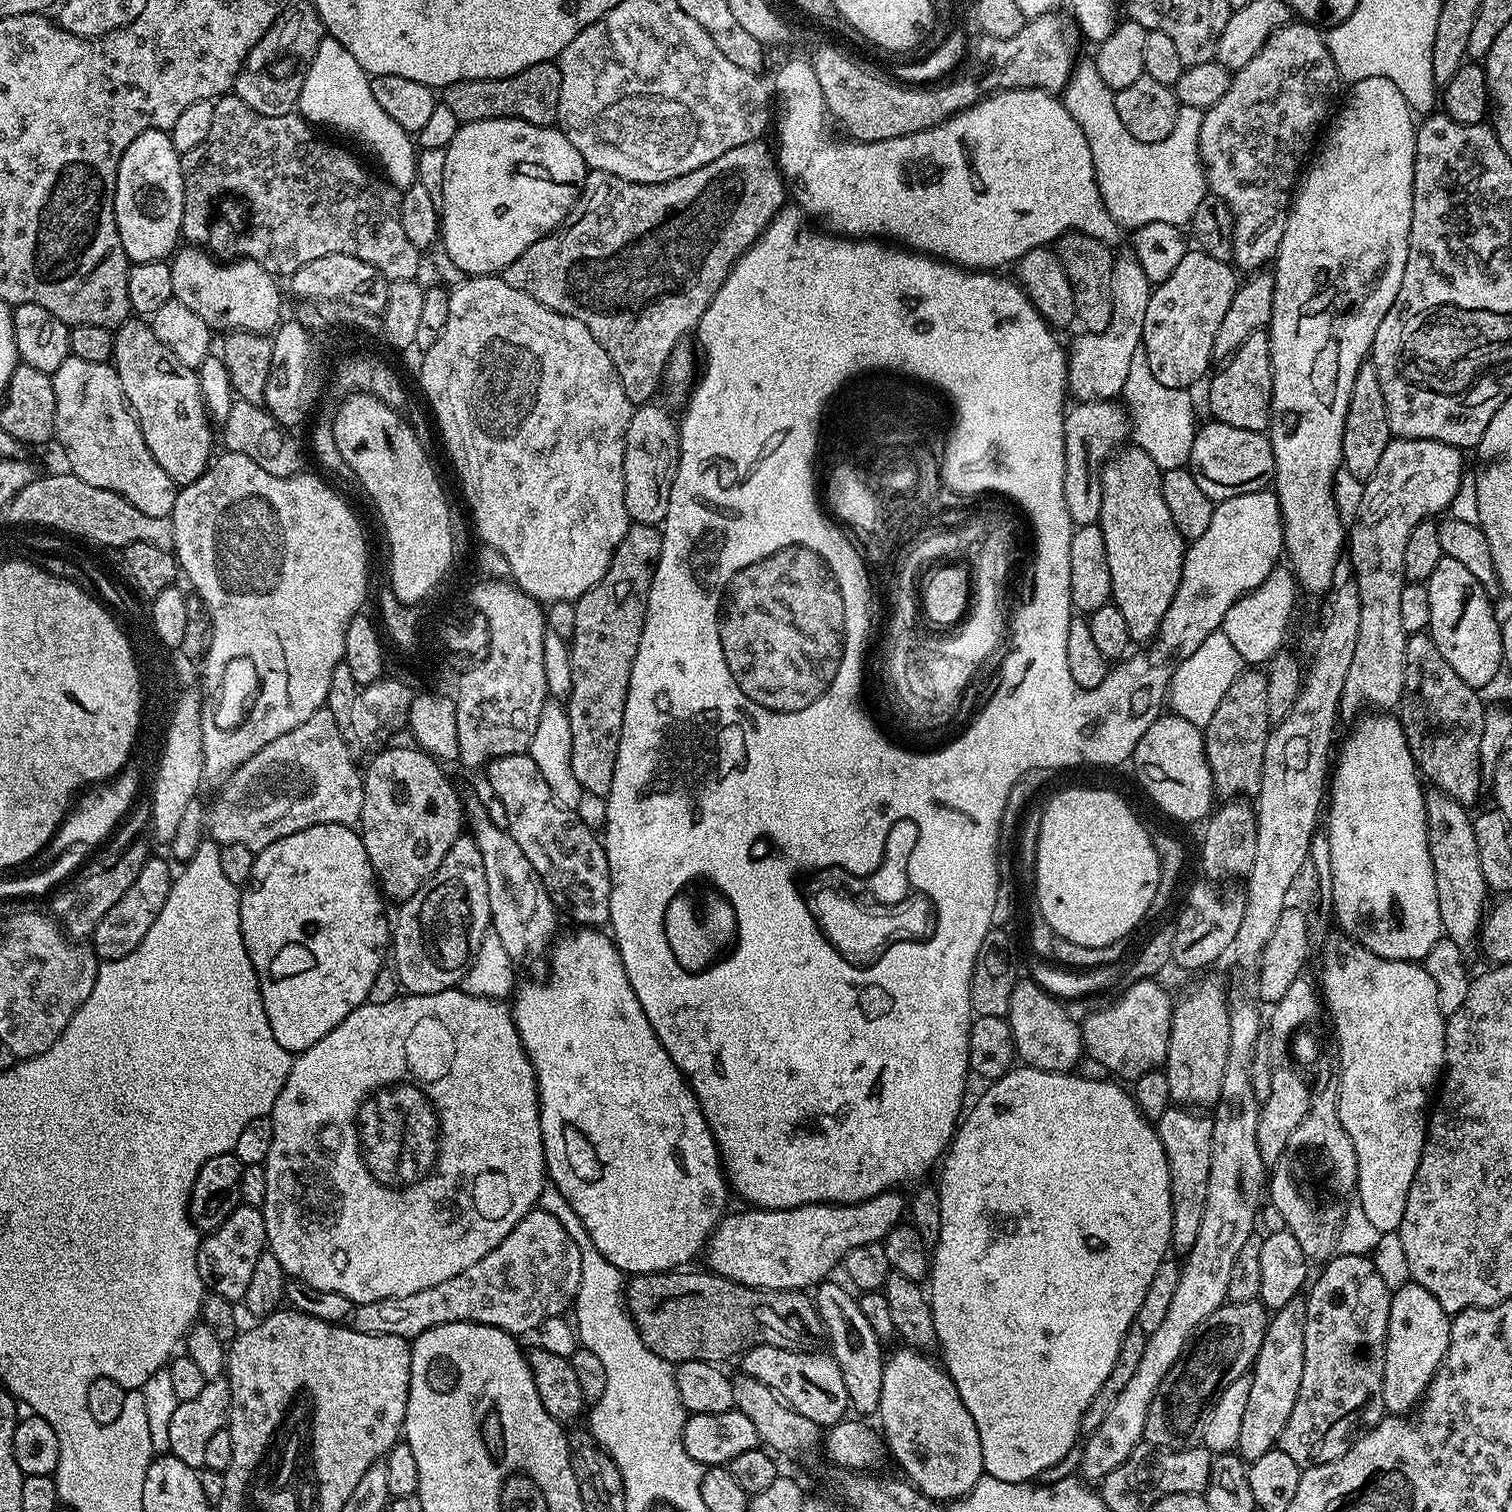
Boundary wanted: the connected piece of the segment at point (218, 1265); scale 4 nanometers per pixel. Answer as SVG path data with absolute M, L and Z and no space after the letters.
M241 1204L235 1208L230 1218L222 1222L222 1226L218 1226L201 1239L198 1249L198 1274L205 1289L233 1302L243 1301L246 1286L250 1286L250 1278L254 1275L254 1265L266 1250L267 1243L263 1211L252 1208L249 1204Z

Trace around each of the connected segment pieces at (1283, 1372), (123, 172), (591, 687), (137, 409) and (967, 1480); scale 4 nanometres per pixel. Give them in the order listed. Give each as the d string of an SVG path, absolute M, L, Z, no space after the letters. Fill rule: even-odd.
M1289 1306L1279 1309L1269 1319L1268 1328L1264 1331L1264 1341L1256 1355L1256 1362L1250 1369L1250 1398L1246 1398L1246 1411L1242 1413L1242 1430L1238 1433L1236 1448L1245 1461L1251 1462L1262 1458L1280 1442L1286 1422L1290 1422L1290 1410L1298 1402L1298 1390L1302 1386L1302 1362L1304 1361L1304 1309L1300 1306Z
M148 128L126 146L118 162L114 214L122 250L126 250L132 264L168 260L181 243L184 179L180 158L168 132Z
M629 523L626 534L622 538L622 542L618 542L618 550L614 550L614 558L610 562L610 566L606 570L604 577L590 590L586 590L586 594L582 594L574 601L576 605L576 609L574 610L574 630L572 631L572 639L568 644L573 685L570 686L570 692L566 699L571 737L573 738L570 751L570 768L573 770L574 776L583 791L594 794L595 796L607 797L608 791L610 790L610 782L614 782L614 762L618 758L618 742L622 738L622 718L626 714L626 694L630 686L630 670L634 666L634 658L638 654L638 642L642 638L642 630L644 629L644 619L646 618L646 606L648 605L650 586L652 585L652 579L656 573L656 567L660 561L661 554L662 532L657 525Z
M129 318L115 329L110 363L116 369L118 382L122 382L129 408L140 422L142 438L146 438L146 447L154 454L154 462L170 474L177 486L202 478L214 459L214 424L204 405L197 369L182 366L173 352L154 338L152 327L140 318Z
M900 1346L893 1356L884 1361L882 1370L882 1392L878 1411L879 1427L887 1443L891 1459L901 1468L909 1484L920 1489L930 1499L949 1502L967 1497L972 1488L985 1475L982 1462L982 1438L978 1438L978 1426L970 1418L970 1410L962 1402L958 1390L947 1371L939 1363L932 1361L931 1355L915 1348Z

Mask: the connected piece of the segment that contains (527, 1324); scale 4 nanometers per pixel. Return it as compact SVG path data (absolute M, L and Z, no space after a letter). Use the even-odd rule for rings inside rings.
M537 1206L520 1219L518 1226L514 1226L514 1230L510 1230L510 1234L506 1234L506 1238L502 1238L502 1242L498 1242L486 1258L478 1258L470 1270L462 1270L462 1274L454 1274L454 1278L446 1278L446 1282L438 1282L438 1286L430 1286L430 1290L418 1290L418 1294L359 1305L350 1317L350 1326L362 1334L394 1334L411 1342L434 1326L469 1320L472 1324L501 1328L520 1338L523 1332L535 1333L546 1318L564 1316L567 1308L569 1311L573 1307L581 1282L582 1254L574 1238L566 1234L562 1222L558 1222L554 1214L544 1212Z

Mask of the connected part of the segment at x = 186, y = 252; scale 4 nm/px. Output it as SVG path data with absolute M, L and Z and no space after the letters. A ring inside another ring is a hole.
M184 246L171 257L174 278L174 299L182 302L206 326L213 330L224 328L230 332L275 333L281 323L280 288L277 277L273 276L253 260L221 262L217 257L195 247Z

